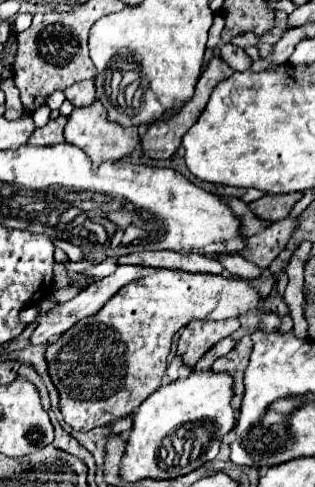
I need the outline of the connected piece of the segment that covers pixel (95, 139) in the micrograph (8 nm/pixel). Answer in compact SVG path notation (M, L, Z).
M95 100L89 108L75 108L65 124L63 134L65 134L65 142L81 148L95 166L99 166L105 160L121 160L121 158L129 156L139 144L137 126L123 128L119 124L107 122L107 110L103 108L103 104L99 100Z

